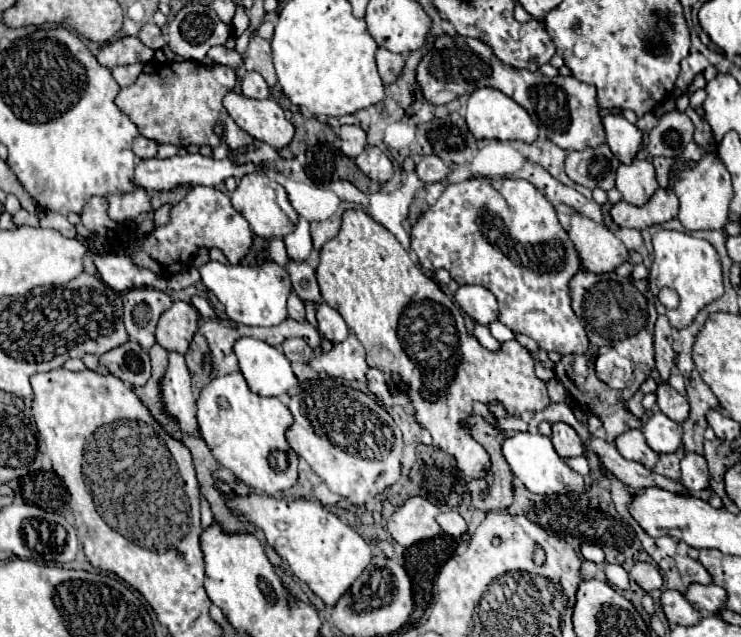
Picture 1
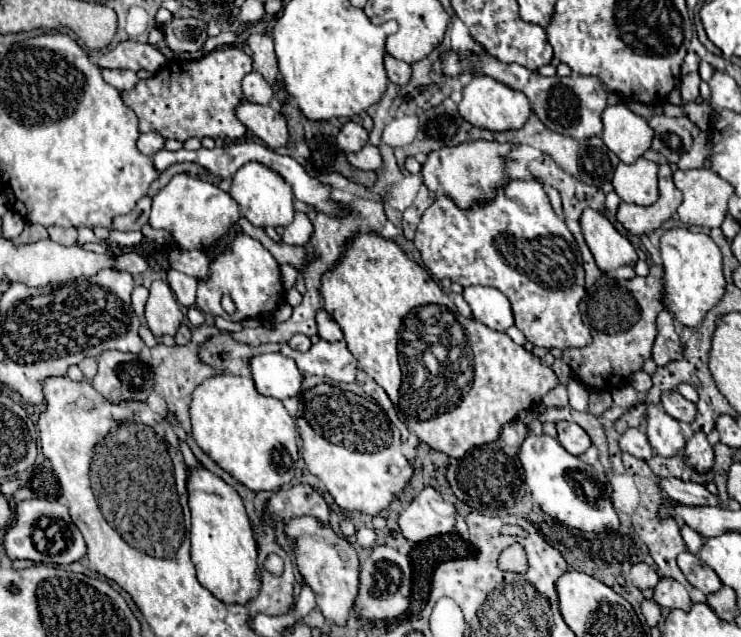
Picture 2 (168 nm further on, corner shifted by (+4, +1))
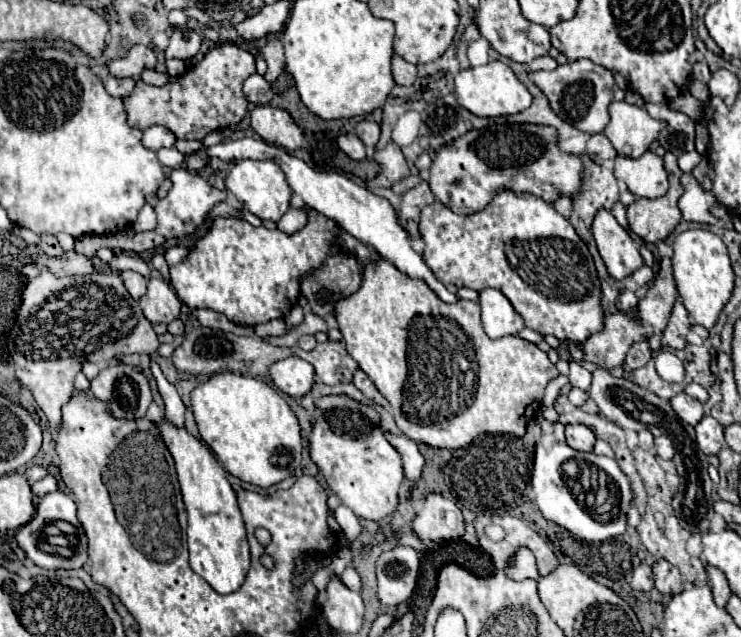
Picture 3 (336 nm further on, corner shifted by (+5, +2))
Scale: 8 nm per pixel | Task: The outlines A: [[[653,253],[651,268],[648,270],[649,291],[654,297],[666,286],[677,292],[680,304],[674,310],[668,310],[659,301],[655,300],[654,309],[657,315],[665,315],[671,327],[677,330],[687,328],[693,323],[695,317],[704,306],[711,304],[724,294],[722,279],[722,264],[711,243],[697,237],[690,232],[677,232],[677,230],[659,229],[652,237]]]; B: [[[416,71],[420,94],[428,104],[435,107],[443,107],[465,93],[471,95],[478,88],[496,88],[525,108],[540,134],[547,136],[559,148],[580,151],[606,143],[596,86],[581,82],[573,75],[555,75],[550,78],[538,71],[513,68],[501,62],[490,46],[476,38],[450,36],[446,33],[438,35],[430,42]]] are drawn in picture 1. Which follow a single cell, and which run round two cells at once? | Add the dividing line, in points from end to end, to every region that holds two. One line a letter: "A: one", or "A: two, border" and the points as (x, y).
A: one
B: one

